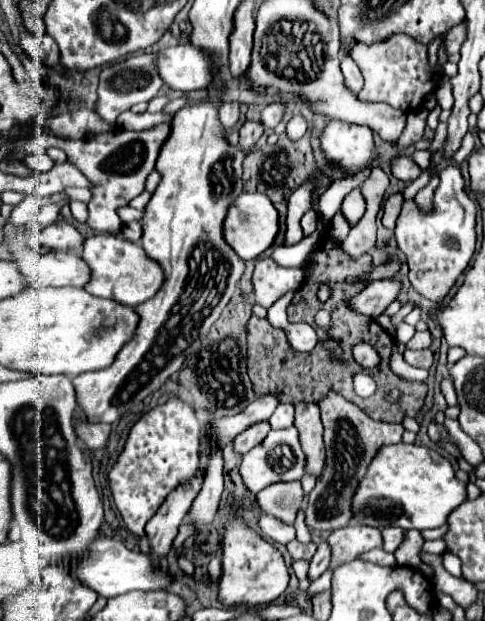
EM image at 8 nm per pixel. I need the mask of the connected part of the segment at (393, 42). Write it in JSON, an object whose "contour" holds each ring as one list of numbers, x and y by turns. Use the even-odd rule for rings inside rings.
{"contour":[[394,33,386,41,372,43,372,45,354,43,348,55,356,61,364,77,364,87,358,99,370,101,370,103,382,101,404,113,420,109,422,103,428,99,428,95,432,95,440,77,440,69,430,67,428,47,404,33]]}

